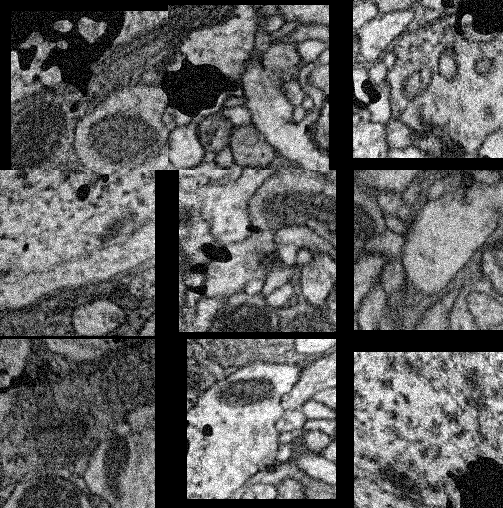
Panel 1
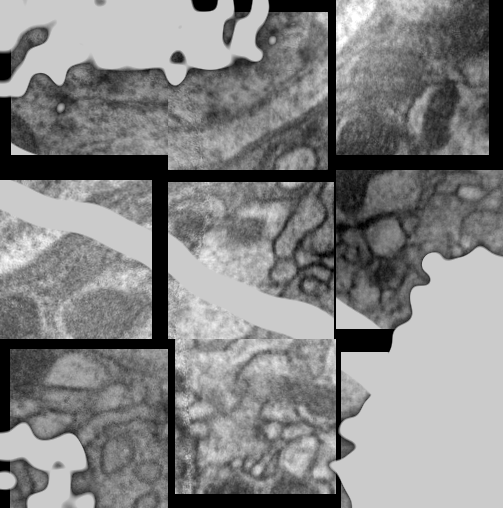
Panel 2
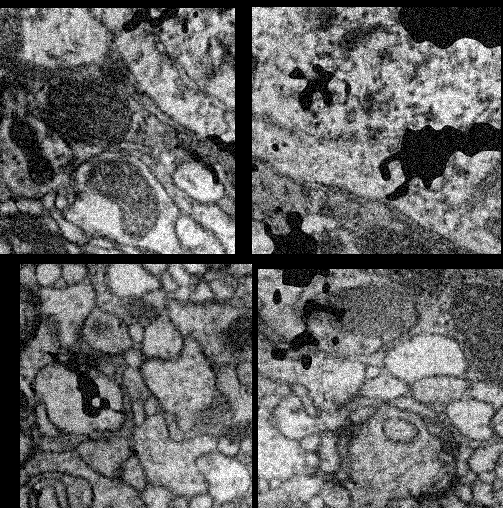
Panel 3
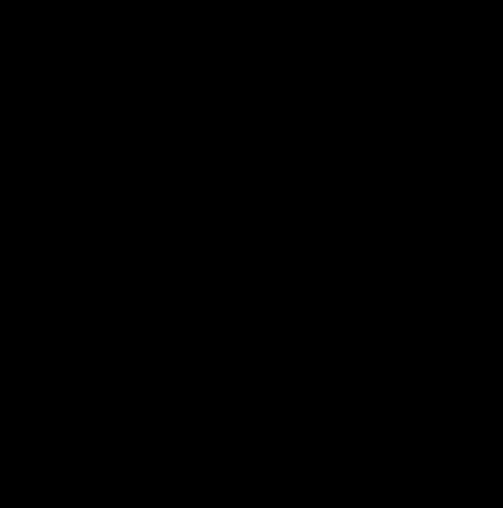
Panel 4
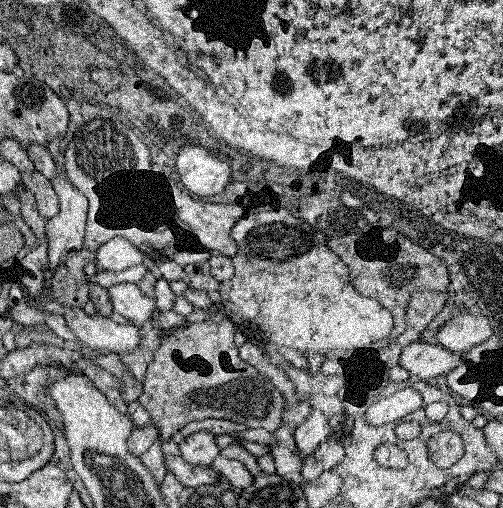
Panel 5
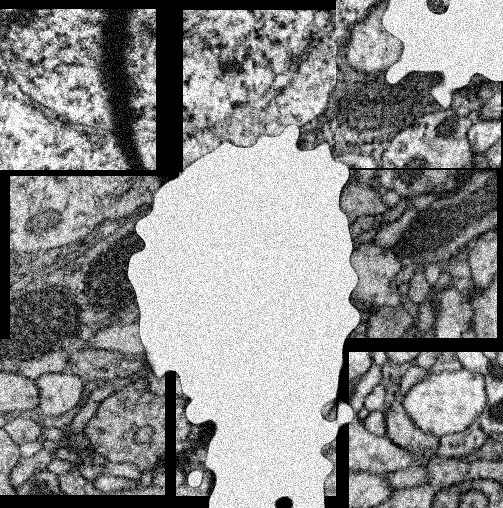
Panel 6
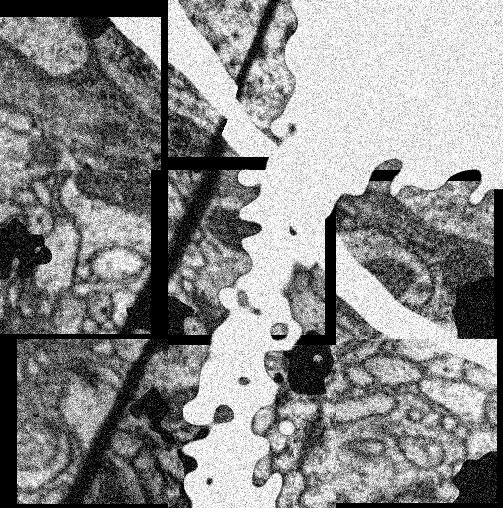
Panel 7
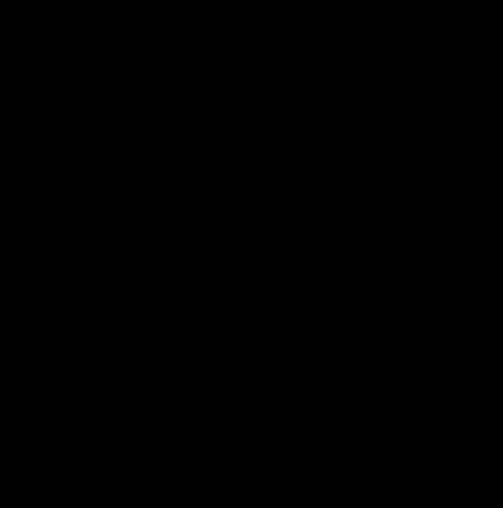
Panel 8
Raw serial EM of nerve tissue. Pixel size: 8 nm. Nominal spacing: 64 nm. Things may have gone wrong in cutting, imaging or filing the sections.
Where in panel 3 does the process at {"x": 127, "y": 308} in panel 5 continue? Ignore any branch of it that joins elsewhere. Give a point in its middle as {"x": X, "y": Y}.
{"x": 161, "y": 341}

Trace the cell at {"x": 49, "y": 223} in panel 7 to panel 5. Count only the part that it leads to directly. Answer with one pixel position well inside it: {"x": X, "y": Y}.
{"x": 46, "y": 200}

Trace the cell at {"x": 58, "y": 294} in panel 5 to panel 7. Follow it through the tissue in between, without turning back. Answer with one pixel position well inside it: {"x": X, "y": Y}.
{"x": 66, "y": 321}

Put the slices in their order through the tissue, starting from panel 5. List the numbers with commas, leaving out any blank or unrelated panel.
5, 7, 1, 2, 3, 6

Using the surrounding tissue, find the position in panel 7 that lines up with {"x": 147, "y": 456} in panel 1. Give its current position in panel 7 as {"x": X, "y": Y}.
{"x": 9, "y": 161}

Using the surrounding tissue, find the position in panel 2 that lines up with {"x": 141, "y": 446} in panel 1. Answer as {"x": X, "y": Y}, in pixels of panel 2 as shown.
{"x": 469, "y": 91}

